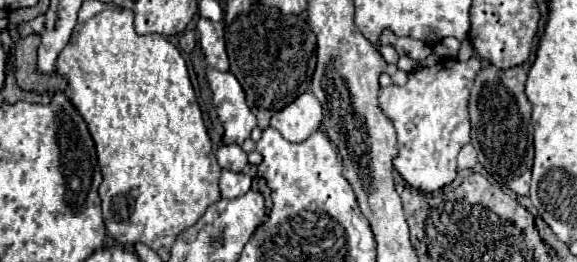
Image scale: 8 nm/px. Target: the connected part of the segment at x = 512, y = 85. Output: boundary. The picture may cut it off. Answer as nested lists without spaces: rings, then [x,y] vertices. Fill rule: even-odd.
[[[489,64],[477,74],[469,98],[471,144],[479,152],[479,162],[499,184],[505,184],[517,196],[529,194],[533,166],[533,124],[531,104],[525,96],[525,80],[525,66],[499,70]]]

